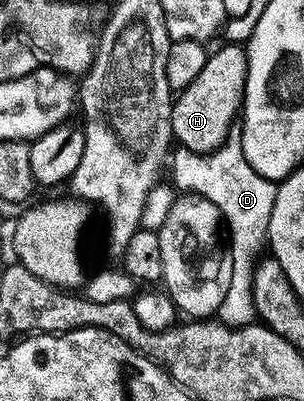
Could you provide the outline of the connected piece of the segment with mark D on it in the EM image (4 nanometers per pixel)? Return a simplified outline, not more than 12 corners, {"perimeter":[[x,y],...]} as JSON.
{"perimeter":[[231,127],[207,154],[177,147],[175,184],[216,204],[232,232],[232,281],[217,319],[256,318],[254,269],[277,183]]}

